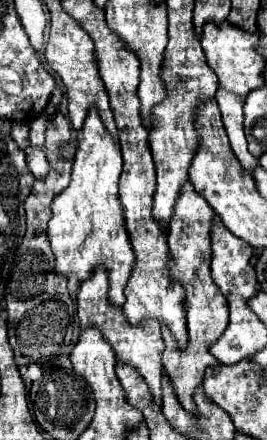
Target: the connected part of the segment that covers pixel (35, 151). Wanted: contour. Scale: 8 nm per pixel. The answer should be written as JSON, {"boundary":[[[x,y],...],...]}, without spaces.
{"boundary":[[[29,146],[25,150],[25,158],[27,158],[27,164],[29,164],[29,170],[33,172],[35,178],[45,178],[47,172],[49,172],[49,162],[45,158],[45,150],[43,148],[35,148],[35,146]]]}

